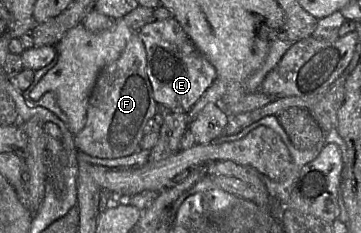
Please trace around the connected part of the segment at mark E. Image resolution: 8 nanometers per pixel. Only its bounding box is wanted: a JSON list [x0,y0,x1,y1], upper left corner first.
[138,18,217,113]

